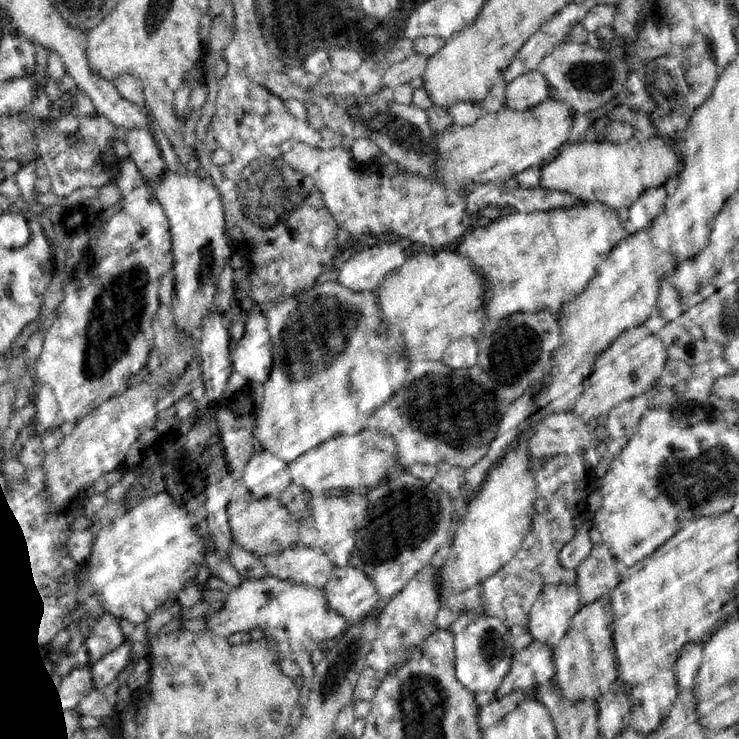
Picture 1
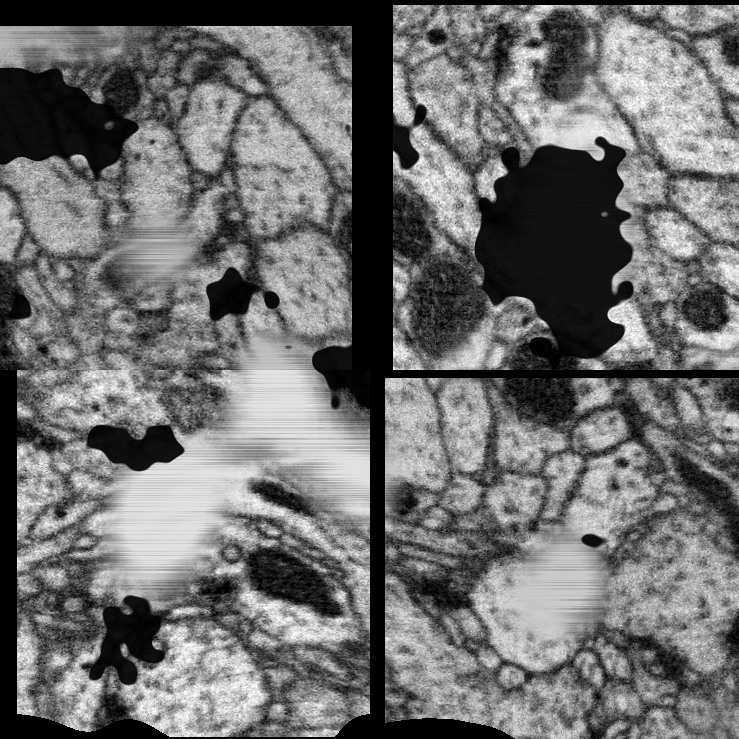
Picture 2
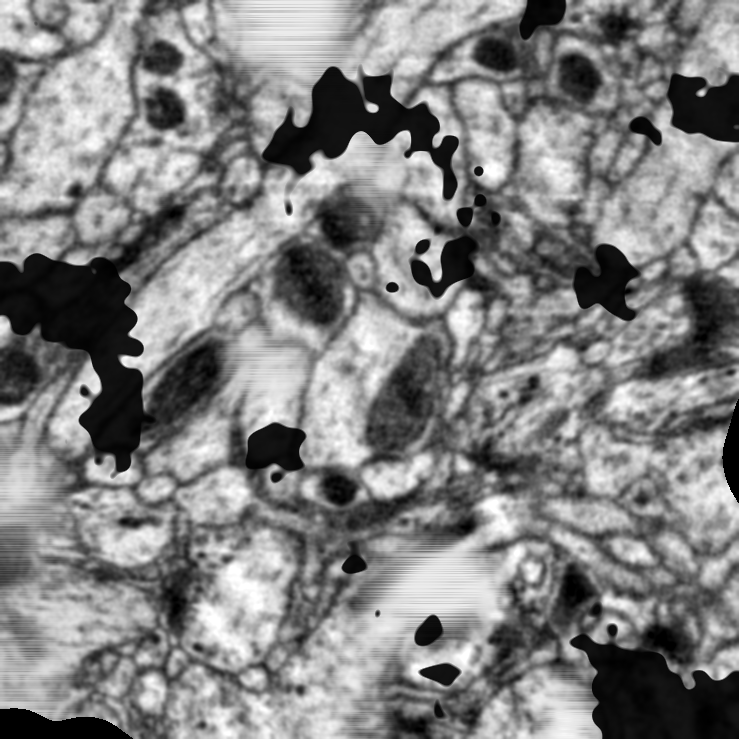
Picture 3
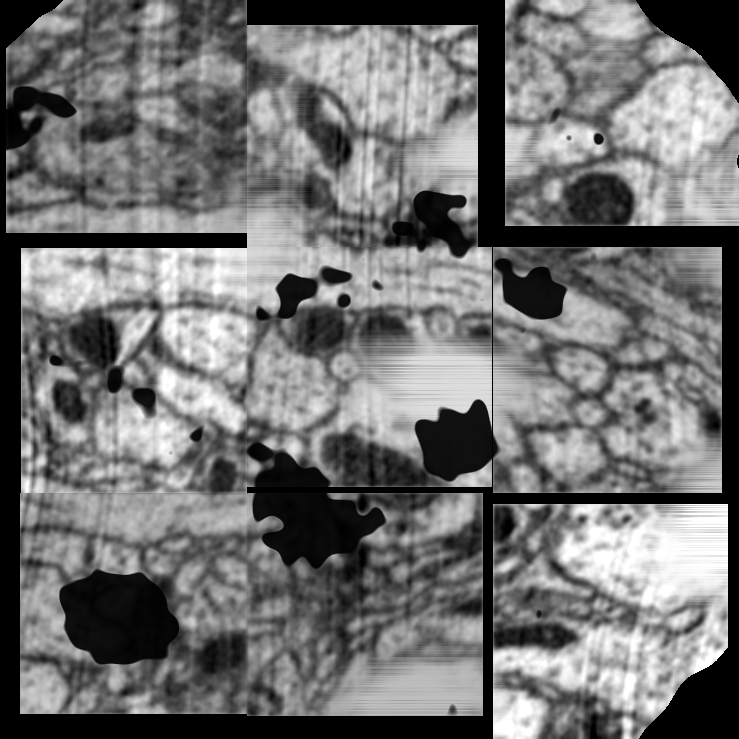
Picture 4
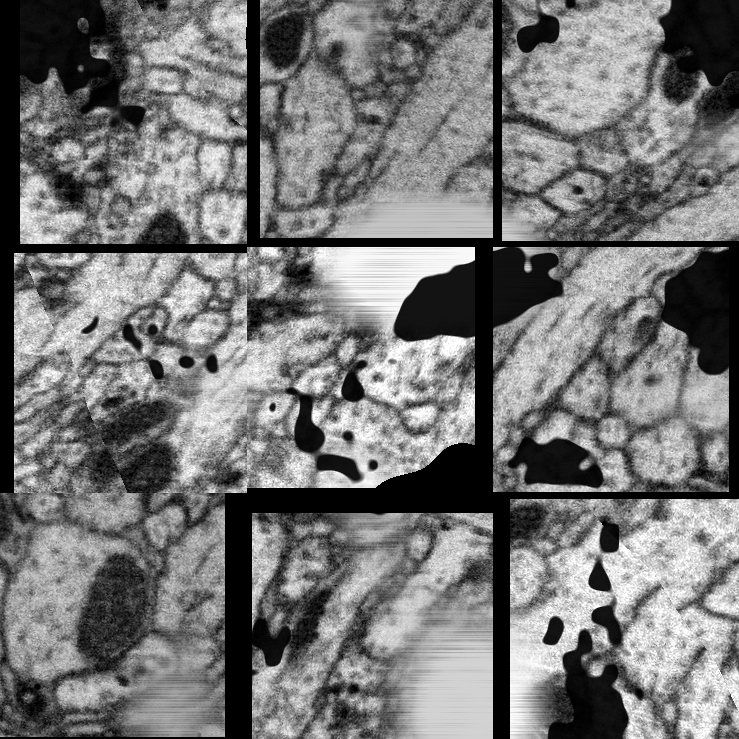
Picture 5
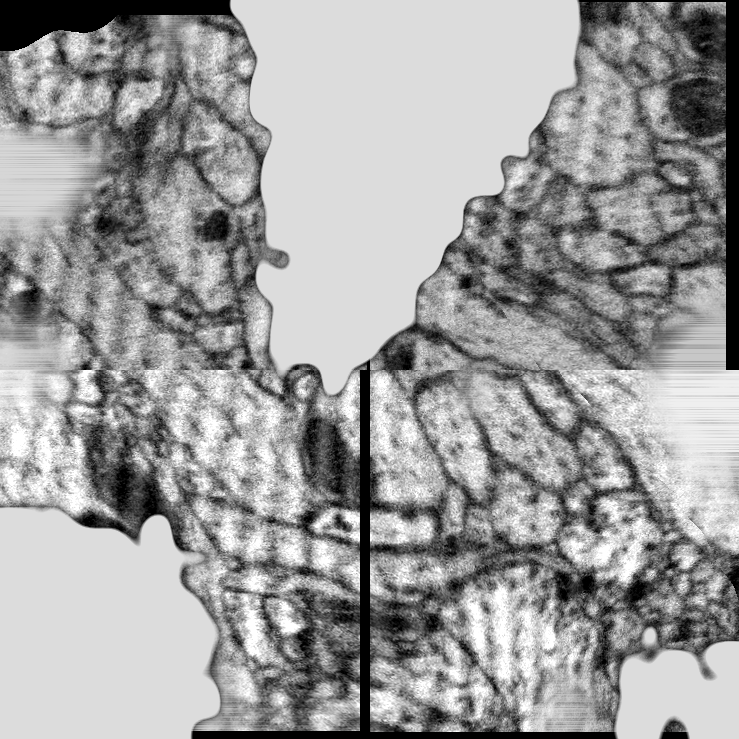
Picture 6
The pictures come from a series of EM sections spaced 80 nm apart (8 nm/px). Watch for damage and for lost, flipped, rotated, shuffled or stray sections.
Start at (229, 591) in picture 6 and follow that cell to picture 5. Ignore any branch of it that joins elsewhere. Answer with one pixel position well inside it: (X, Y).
(397, 624)

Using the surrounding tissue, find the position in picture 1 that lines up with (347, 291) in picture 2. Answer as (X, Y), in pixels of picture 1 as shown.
(458, 335)

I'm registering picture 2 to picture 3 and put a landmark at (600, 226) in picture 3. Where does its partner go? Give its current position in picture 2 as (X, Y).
(109, 224)

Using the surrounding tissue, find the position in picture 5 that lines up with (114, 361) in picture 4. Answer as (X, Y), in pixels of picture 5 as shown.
(277, 70)

